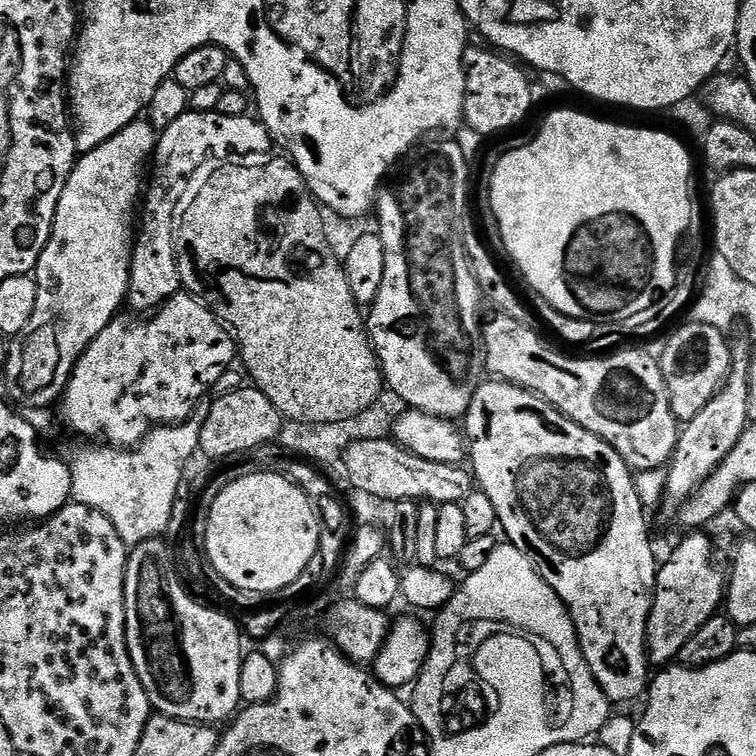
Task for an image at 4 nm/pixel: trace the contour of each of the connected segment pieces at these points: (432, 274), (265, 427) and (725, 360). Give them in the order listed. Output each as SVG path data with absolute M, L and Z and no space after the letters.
M448 140L437 152L432 152L421 164L413 166L409 172L404 172L396 181L393 179L381 191L378 197L378 213L380 212L380 228L378 235L382 242L382 250L386 250L386 274L382 274L382 290L378 290L378 298L370 305L366 316L368 338L372 348L380 360L380 370L384 373L384 382L389 389L398 394L408 408L417 408L426 414L441 416L444 420L455 421L468 413L470 402L479 390L486 376L484 366L484 329L480 320L480 300L482 293L476 275L472 273L472 264L468 260L468 252L464 248L464 215L468 212L468 160L464 157L464 148L456 140Z
M245 386L236 392L231 392L225 396L217 396L212 400L210 414L206 414L206 422L202 426L200 435L201 453L205 452L212 460L224 460L227 456L240 456L255 453L257 450L268 446L268 443L275 441L280 435L282 417L280 411L262 394L255 386Z
M686 322L672 337L664 344L664 353L659 353L660 369L666 378L666 390L670 394L670 410L674 410L676 419L686 422L690 418L706 410L706 404L714 394L728 381L728 375L732 369L733 345L728 344L728 336L723 331L715 329L714 326Z

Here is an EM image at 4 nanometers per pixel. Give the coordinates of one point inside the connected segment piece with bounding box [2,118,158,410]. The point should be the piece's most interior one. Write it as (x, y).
(82, 275)

